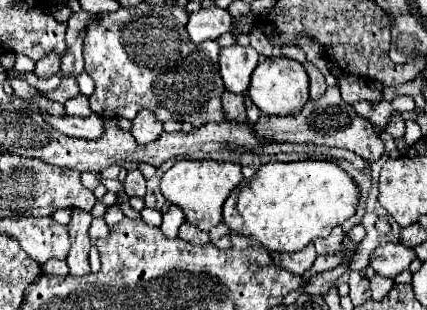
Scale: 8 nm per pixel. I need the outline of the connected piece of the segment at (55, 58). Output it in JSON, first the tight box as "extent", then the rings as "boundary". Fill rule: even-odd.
{"extent":[34,52,60,78],"boundary":[[[50,52],[50,54],[44,54],[38,62],[36,62],[36,68],[34,68],[34,74],[38,78],[50,78],[54,74],[60,72],[60,56]]]}

